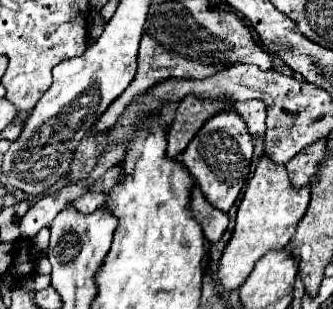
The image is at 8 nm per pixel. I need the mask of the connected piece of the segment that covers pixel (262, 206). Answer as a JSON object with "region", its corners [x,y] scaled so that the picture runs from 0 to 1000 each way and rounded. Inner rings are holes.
{"region":[[[787,502],[769,534],[763,573],[751,579],[751,592],[739,605],[733,644],[715,670],[703,761],[697,761],[691,786],[679,793],[667,838],[661,838],[661,864],[655,864],[661,922],[679,935],[721,929],[739,909],[739,896],[757,883],[769,845],[793,819],[805,819],[811,806],[865,793],[889,748],[895,715],[913,702],[913,689],[925,676],[925,657],[931,657],[931,599],[919,599],[907,612],[877,605],[859,534],[835,534]]]}

